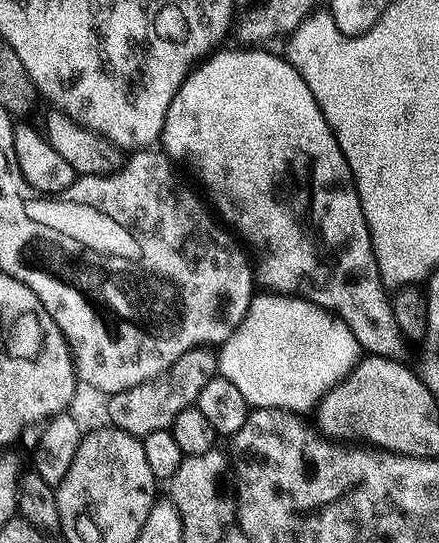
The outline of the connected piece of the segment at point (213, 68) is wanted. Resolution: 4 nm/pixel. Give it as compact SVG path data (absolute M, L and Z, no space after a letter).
M234 49L235 51L214 52L207 60L204 60L197 68L194 68L181 85L176 97L168 107L167 119L164 120L163 131L159 141L168 154L170 160L178 164L185 163L189 168L197 172L202 179L204 187L209 193L208 200L212 203L218 216L231 226L238 236L248 245L255 258L256 282L270 292L279 292L286 295L301 297L323 309L328 310L341 321L347 323L349 330L355 335L362 350L370 356L387 357L393 360L402 358L407 348L404 337L395 322L392 302L381 281L378 271L378 263L374 257L373 240L370 238L369 224L363 215L362 203L354 187L354 179L347 165L346 157L339 150L338 140L335 139L330 125L323 119L323 113L311 94L311 89L304 83L303 77L284 56L269 53L267 49Z

